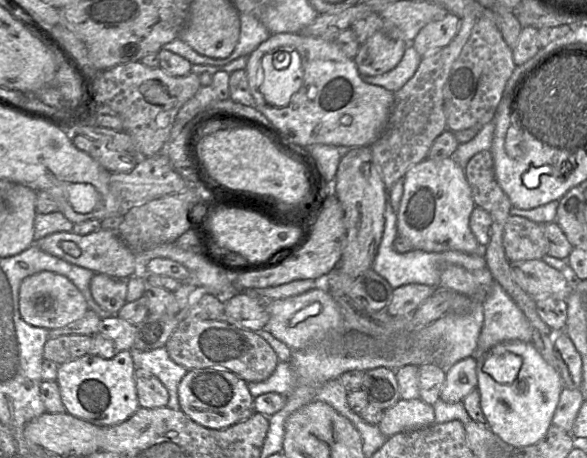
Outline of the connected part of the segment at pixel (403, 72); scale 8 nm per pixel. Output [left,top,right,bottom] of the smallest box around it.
[361,44,421,92]

